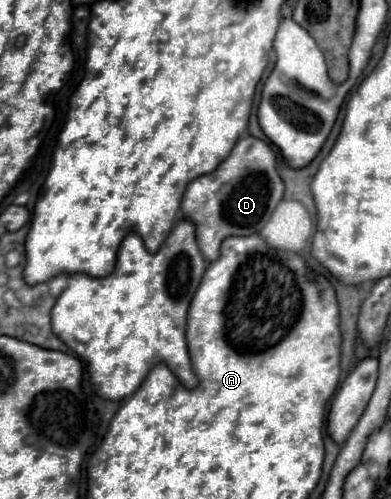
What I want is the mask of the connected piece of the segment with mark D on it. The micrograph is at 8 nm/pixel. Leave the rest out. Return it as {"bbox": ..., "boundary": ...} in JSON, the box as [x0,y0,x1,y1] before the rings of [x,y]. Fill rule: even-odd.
{"bbox":[181,134,283,262],"boundary":[[[249,134],[243,136],[215,172],[199,176],[187,186],[181,202],[185,218],[195,224],[195,238],[203,258],[207,262],[217,260],[219,246],[229,236],[257,234],[283,198],[283,190],[273,148]]]}

